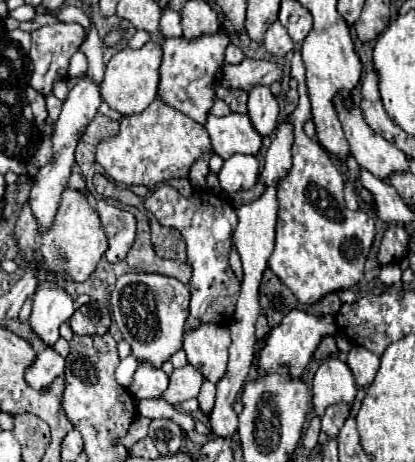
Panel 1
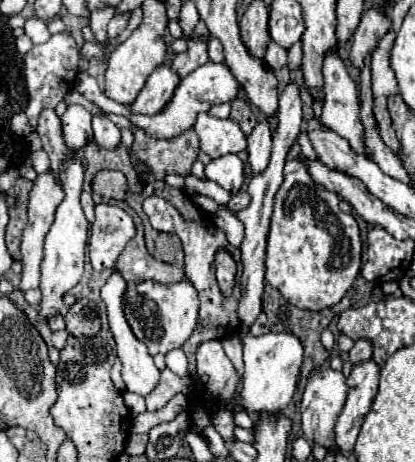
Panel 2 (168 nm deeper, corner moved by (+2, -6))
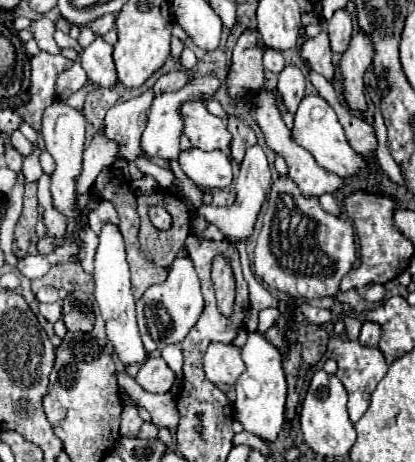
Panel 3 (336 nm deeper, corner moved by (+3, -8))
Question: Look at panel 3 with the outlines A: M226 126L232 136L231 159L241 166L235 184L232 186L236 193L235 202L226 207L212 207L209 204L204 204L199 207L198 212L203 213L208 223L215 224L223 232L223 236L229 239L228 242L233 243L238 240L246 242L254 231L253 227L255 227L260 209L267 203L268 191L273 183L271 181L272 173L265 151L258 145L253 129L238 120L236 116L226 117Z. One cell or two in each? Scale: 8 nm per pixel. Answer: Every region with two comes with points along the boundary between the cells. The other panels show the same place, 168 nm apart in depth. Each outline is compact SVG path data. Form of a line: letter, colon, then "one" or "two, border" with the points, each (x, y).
A: two, border (257, 145), (253, 145), (245, 152), (240, 164)

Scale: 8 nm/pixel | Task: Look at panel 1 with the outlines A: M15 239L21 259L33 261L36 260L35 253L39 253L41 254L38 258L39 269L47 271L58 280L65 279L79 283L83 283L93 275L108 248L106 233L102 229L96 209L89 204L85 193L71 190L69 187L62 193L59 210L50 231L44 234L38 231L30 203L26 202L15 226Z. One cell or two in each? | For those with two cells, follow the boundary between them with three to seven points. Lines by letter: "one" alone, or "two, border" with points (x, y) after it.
A: one

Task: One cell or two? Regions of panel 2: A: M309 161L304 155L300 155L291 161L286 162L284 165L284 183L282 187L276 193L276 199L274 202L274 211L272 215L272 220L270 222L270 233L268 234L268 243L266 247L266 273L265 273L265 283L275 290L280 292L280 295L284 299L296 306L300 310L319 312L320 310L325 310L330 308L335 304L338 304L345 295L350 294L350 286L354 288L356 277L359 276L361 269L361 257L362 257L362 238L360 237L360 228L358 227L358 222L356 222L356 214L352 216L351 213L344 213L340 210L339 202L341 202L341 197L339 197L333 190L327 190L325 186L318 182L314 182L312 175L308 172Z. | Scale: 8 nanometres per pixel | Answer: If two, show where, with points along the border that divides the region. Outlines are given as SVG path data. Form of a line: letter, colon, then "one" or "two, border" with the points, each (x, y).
A: one

